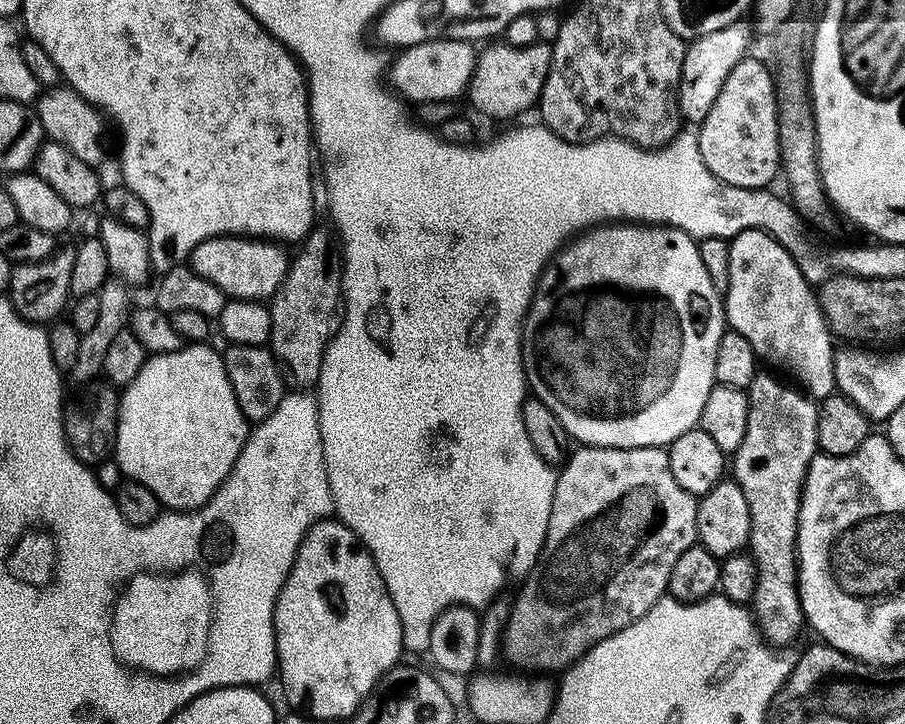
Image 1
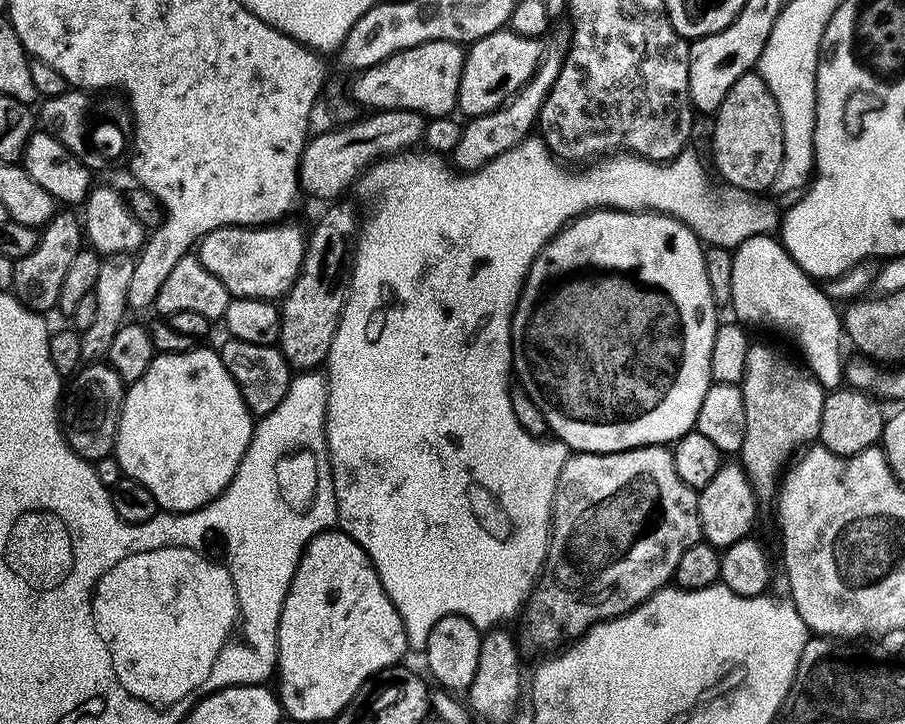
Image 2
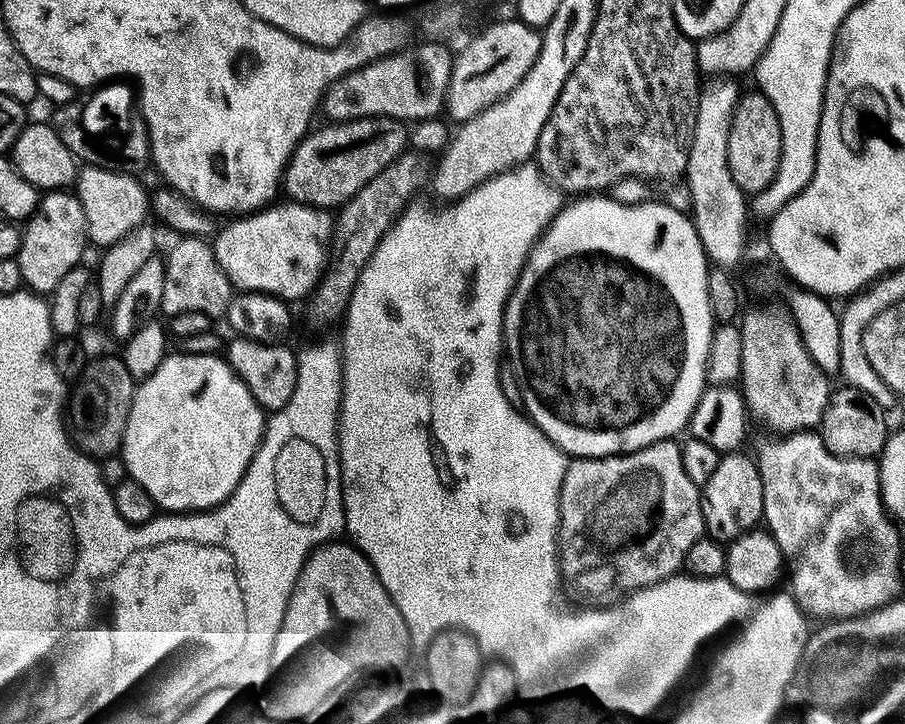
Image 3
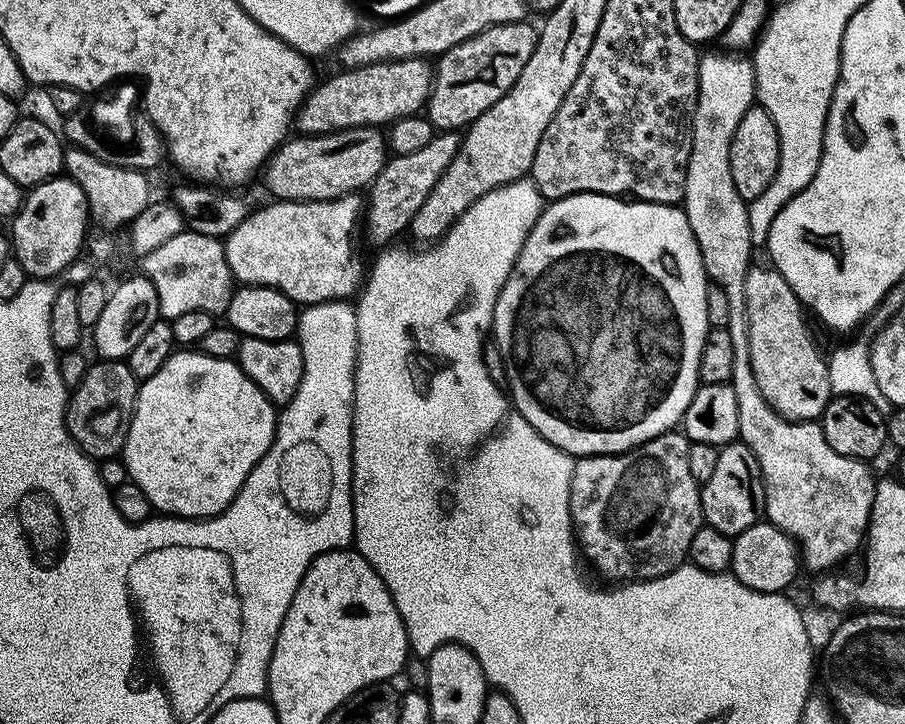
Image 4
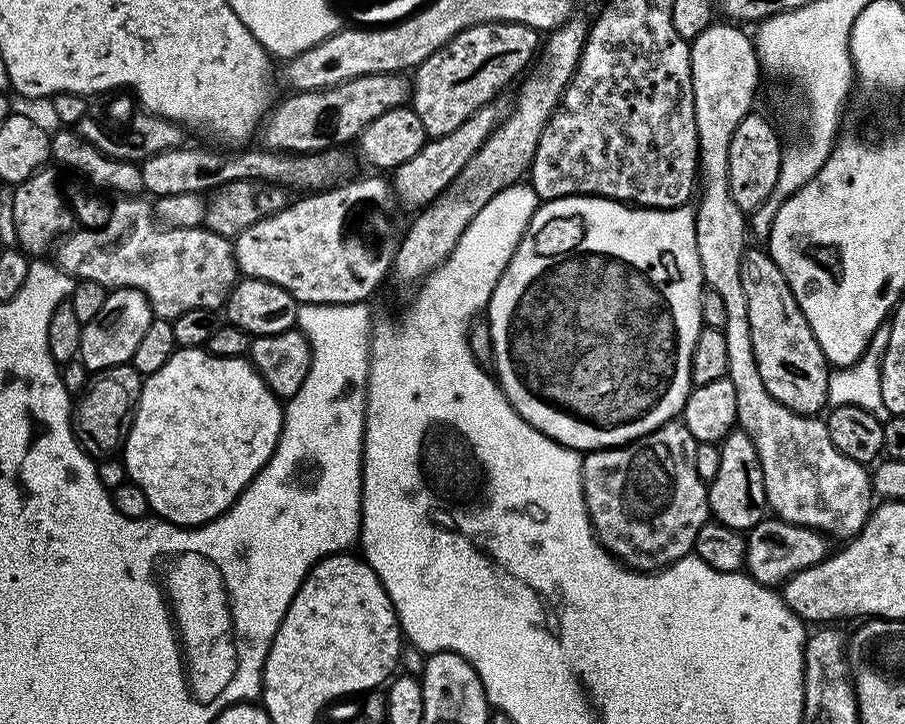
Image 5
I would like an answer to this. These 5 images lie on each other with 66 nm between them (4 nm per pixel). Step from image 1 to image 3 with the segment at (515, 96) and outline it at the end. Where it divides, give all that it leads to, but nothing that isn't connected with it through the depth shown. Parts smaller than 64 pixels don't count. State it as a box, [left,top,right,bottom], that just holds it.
[454,18,544,118]

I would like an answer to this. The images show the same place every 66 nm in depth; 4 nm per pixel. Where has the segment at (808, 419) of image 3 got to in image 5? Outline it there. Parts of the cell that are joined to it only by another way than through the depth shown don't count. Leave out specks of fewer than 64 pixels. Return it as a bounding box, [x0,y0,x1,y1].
[740,246,830,416]

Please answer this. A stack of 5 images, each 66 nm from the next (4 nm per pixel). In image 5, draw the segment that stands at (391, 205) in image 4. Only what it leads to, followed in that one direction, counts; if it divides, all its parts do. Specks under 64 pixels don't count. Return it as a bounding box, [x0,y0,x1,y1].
[390,102,506,210]

